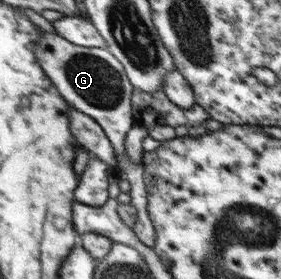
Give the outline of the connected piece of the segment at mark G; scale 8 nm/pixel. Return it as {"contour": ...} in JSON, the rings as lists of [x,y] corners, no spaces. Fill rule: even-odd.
{"contour":[[[45,30],[40,33],[34,52],[41,69],[53,82],[53,86],[59,91],[63,100],[70,107],[75,107],[77,111],[95,119],[95,123],[100,125],[107,139],[110,139],[115,155],[117,155],[116,170],[125,171],[122,177],[130,183],[130,204],[137,210],[138,220],[132,231],[143,244],[153,248],[157,234],[147,211],[148,193],[144,182],[145,169],[143,165],[135,165],[129,161],[125,145],[123,145],[127,133],[135,126],[132,105],[134,87],[127,77],[123,64],[107,47],[81,47]]]}

